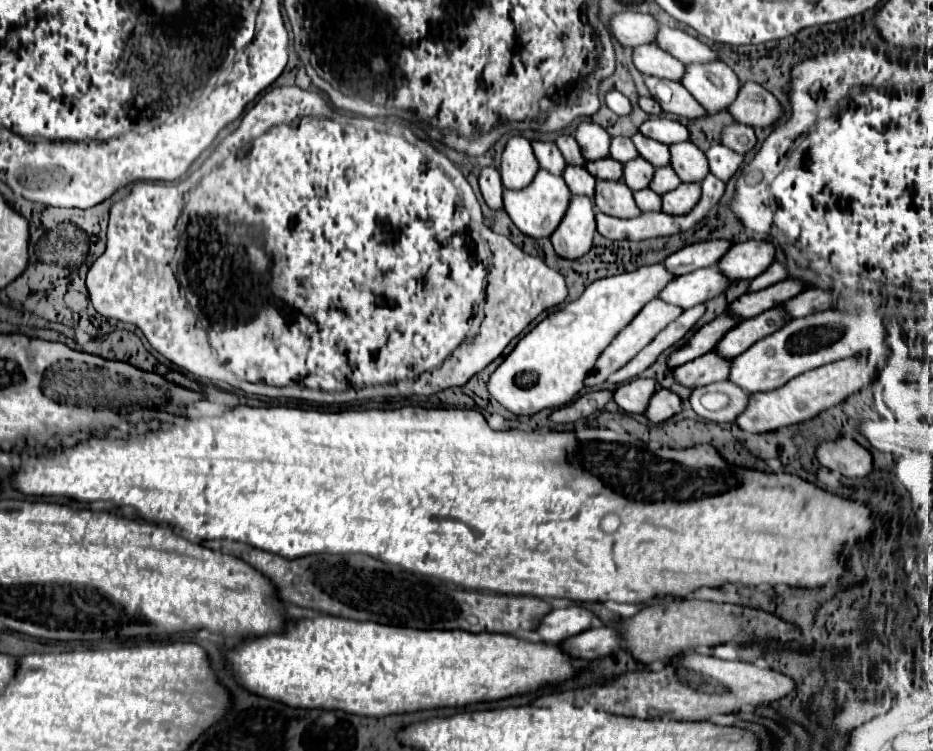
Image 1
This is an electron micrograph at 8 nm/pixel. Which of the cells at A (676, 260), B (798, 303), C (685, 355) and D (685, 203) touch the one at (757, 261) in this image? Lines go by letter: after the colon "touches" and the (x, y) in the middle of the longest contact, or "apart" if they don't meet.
A: touches (723, 254)
B: apart
C: apart
D: apart

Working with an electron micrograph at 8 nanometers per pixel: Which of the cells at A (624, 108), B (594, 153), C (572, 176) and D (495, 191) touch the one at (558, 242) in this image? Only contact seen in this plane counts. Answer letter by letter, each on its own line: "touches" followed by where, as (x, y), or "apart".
A: apart
B: apart
C: touches (582, 194)
D: apart

